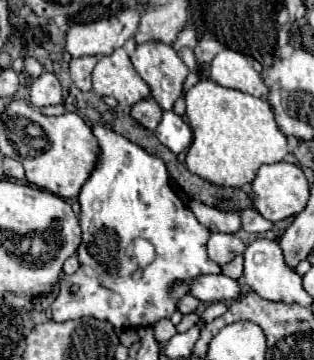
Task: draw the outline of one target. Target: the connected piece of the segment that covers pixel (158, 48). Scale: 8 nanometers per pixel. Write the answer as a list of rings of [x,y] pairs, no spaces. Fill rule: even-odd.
[[[145,42],[135,46],[131,62],[135,66],[135,70],[139,72],[139,76],[147,82],[147,86],[151,88],[151,96],[155,98],[155,102],[163,108],[163,110],[173,110],[175,100],[181,96],[183,92],[183,82],[189,70],[183,63],[183,60],[177,56],[177,52],[163,42]]]

